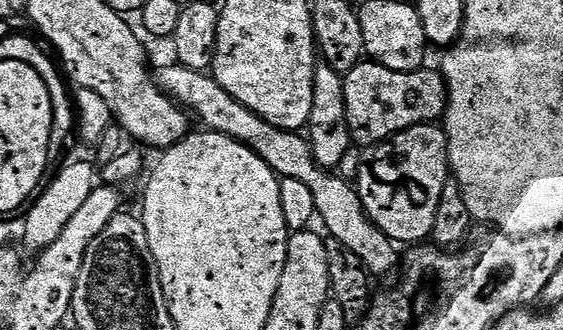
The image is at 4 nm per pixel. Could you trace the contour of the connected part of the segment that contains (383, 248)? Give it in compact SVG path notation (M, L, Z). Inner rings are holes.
M172 62L169 68L158 72L158 83L181 108L191 113L195 119L197 116L204 123L201 125L205 129L221 132L242 142L250 150L254 150L254 154L258 154L258 158L262 158L266 166L275 170L277 176L298 178L298 182L306 182L306 186L310 186L314 194L319 223L328 227L327 235L346 246L347 250L352 250L373 277L384 276L395 268L397 271L397 245L368 217L368 211L355 187L335 171L322 168L312 157L312 146L300 132L287 132L278 126L270 126L270 122L242 106L242 102L238 102L222 86L218 86L215 76L208 72L195 72L182 67L179 62Z

